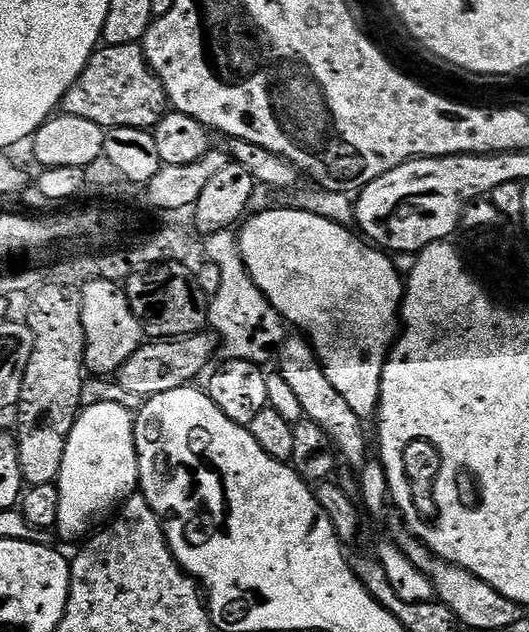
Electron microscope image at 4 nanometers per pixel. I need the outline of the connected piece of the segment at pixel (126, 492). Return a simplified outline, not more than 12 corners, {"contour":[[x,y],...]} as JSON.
{"contour":[[84,405],[55,526],[83,540],[140,489],[135,414]]}

